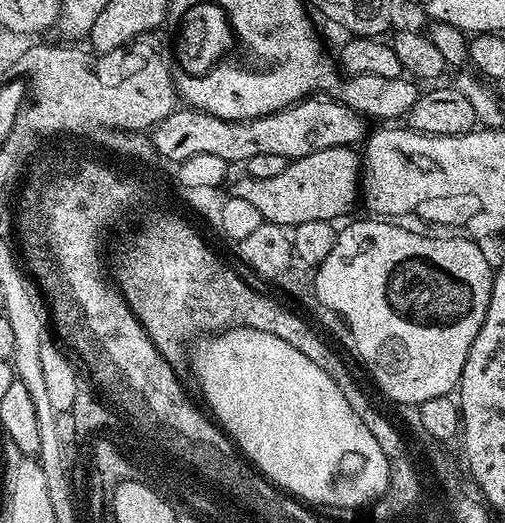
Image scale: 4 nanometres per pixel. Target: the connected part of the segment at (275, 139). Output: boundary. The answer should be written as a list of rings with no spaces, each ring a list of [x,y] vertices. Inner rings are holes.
[[[307,99],[251,121],[225,121],[211,113],[179,107],[154,126],[154,149],[171,163],[192,155],[217,155],[231,163],[245,163],[252,155],[284,155],[297,159],[332,147],[354,147],[368,136],[367,118],[337,99]]]

